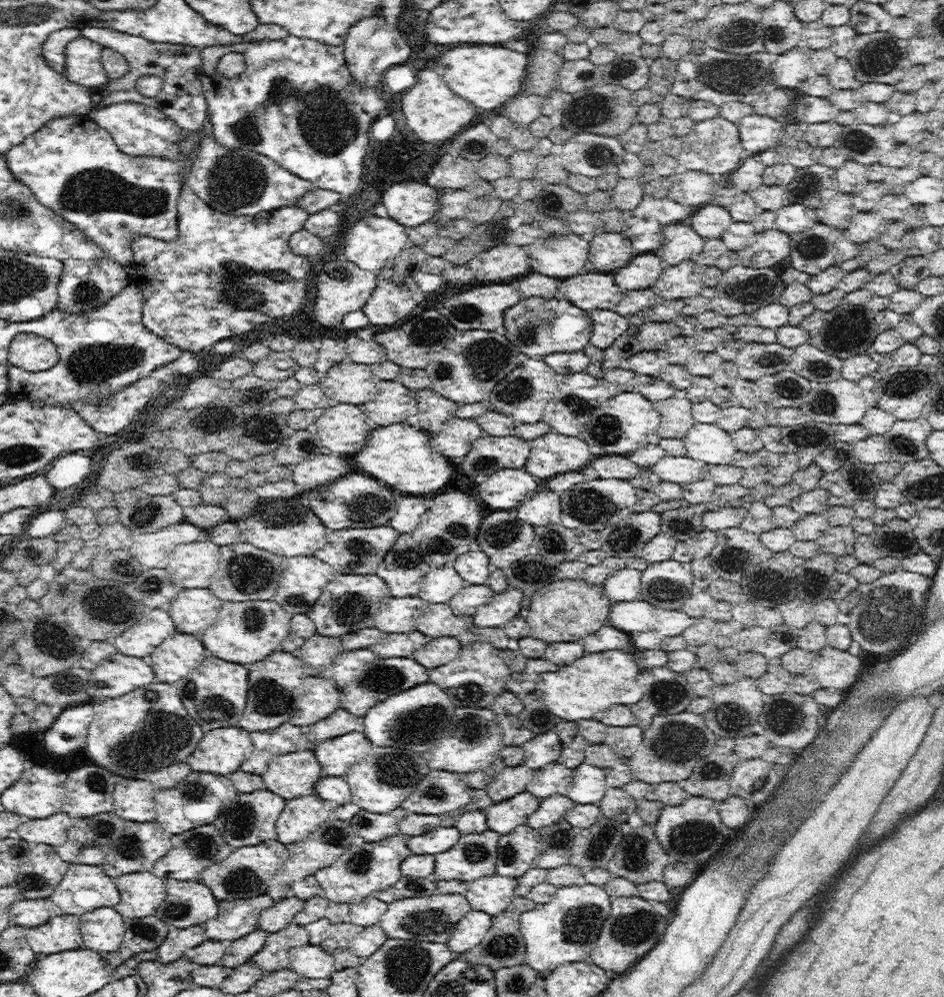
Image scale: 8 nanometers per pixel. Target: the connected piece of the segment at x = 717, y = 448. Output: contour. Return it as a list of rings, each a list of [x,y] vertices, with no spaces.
[[[695,421],[683,439],[661,438],[658,444],[663,450],[667,451],[669,456],[687,455],[694,460],[702,460],[702,462],[708,464],[730,464],[732,456],[737,451],[728,433],[718,423],[702,424],[698,421]]]

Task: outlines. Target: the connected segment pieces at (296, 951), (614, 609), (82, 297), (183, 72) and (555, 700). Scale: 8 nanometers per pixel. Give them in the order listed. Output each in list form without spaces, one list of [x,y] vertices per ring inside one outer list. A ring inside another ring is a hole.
[[[320,945],[295,946],[289,959],[289,967],[306,978],[329,978],[335,971],[335,958]]]
[[[641,597],[632,601],[613,602],[608,620],[614,628],[624,632],[652,630],[656,624],[654,608]]]
[[[76,258],[63,261],[63,271],[57,288],[57,306],[68,314],[84,314],[104,306],[110,298],[114,298],[123,288],[129,285],[127,266],[110,258],[102,260],[78,260]]]
[[[86,25],[81,28],[81,36],[122,54],[129,65],[128,74],[124,74],[118,79],[109,80],[105,87],[97,87],[91,90],[94,110],[100,110],[100,108],[111,104],[130,101],[161,110],[171,120],[174,120],[174,123],[184,132],[199,132],[203,128],[203,124],[209,115],[200,75],[202,66],[201,47],[156,43],[143,36],[134,36],[125,32],[118,32],[113,28],[102,28],[94,25]],[[145,75],[154,75],[163,81],[162,90],[154,98],[147,98],[137,92],[137,81]]]
[[[623,650],[598,652],[578,658],[574,664],[564,666],[558,672],[542,674],[543,701],[546,708],[560,719],[579,721],[594,719],[598,712],[604,712],[612,704],[634,704],[643,697],[642,689],[636,684],[638,666],[634,655]]]

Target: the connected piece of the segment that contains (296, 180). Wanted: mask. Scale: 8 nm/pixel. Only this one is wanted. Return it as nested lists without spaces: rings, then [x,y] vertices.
[[[213,135],[200,138],[200,149],[187,174],[187,183],[194,194],[214,210],[234,216],[256,216],[262,211],[294,206],[314,188],[309,180],[282,168],[266,155],[247,148],[224,148]]]

